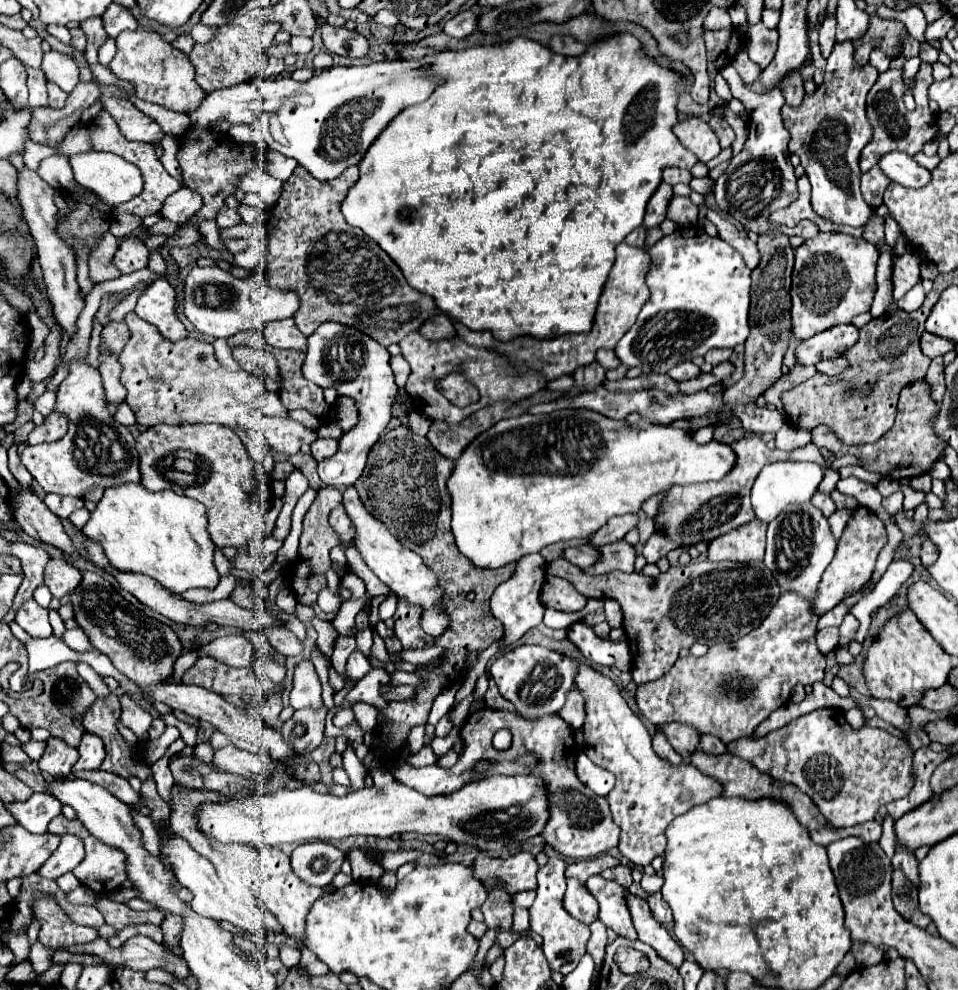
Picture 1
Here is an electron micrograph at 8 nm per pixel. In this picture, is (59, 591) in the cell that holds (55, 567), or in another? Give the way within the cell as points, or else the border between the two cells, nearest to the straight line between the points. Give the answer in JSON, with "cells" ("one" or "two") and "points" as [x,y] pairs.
{"cells":"one","points":[[66,586]]}

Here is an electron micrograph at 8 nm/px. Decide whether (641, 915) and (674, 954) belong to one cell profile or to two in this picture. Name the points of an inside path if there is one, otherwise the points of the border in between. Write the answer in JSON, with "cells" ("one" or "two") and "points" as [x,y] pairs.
{"cells":"one","points":[[666,948]]}

